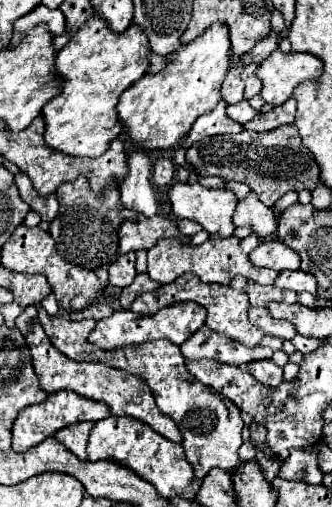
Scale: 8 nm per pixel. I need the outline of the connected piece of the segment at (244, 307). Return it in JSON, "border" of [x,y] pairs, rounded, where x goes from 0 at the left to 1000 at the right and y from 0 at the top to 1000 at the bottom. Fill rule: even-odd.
{"border":[[[542,542],[530,554],[506,558],[506,562],[482,562],[470,574],[452,574],[440,582],[422,582],[398,602],[392,609],[404,617],[422,617],[422,621],[464,621],[470,613],[482,613],[488,606],[500,606],[506,598],[536,598],[536,594],[590,594],[602,598],[620,613],[627,613],[627,625],[620,625],[620,641],[663,657],[663,661],[681,661],[693,669],[711,669],[747,684],[765,684],[789,673],[795,657],[765,641],[753,637],[747,629],[747,582],[735,574],[711,574],[699,570],[693,562],[620,562],[608,558],[590,542]]]}

